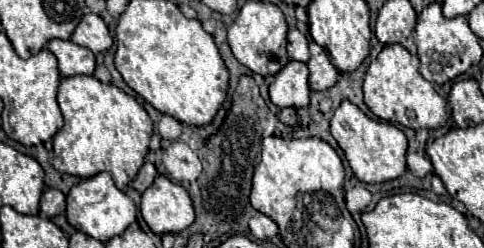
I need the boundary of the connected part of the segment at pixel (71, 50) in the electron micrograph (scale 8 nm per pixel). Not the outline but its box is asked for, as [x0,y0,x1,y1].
[48,39,94,77]

